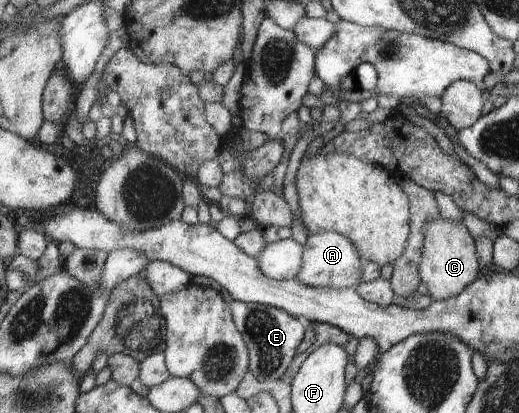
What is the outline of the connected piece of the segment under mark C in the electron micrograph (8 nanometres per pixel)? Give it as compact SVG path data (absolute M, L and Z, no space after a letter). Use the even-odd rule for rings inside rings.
M442 215L429 221L423 232L425 240L418 271L421 281L426 283L429 289L429 296L432 301L436 301L460 295L466 287L476 281L480 271L474 239L464 229L464 225L458 225L454 220L445 220Z

